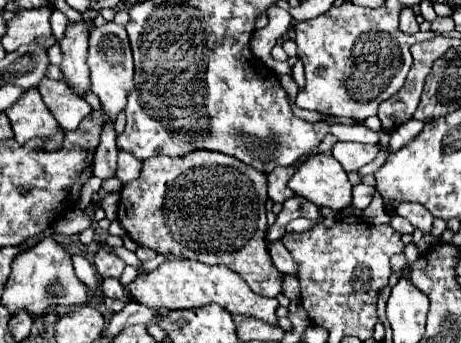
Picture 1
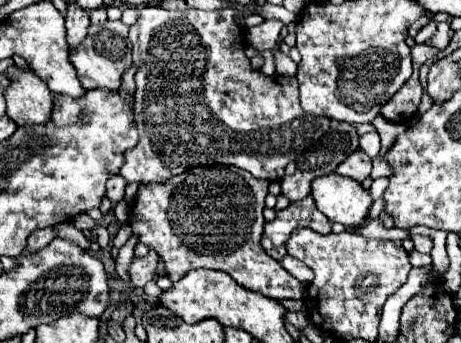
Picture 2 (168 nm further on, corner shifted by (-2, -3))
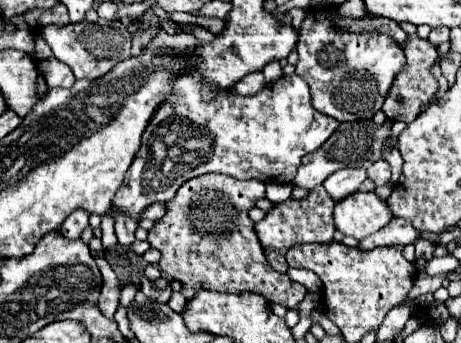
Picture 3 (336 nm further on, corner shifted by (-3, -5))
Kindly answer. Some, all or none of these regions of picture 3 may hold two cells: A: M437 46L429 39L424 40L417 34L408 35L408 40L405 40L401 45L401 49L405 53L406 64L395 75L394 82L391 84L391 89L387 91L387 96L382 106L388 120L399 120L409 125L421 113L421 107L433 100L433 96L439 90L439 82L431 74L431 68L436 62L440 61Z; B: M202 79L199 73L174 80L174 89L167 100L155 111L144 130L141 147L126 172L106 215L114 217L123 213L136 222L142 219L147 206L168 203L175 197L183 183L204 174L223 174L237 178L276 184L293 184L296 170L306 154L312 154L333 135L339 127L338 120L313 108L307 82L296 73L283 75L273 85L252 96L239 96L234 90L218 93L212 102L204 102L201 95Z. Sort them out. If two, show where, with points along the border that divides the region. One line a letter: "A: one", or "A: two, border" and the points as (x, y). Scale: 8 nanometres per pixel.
A: one
B: one

